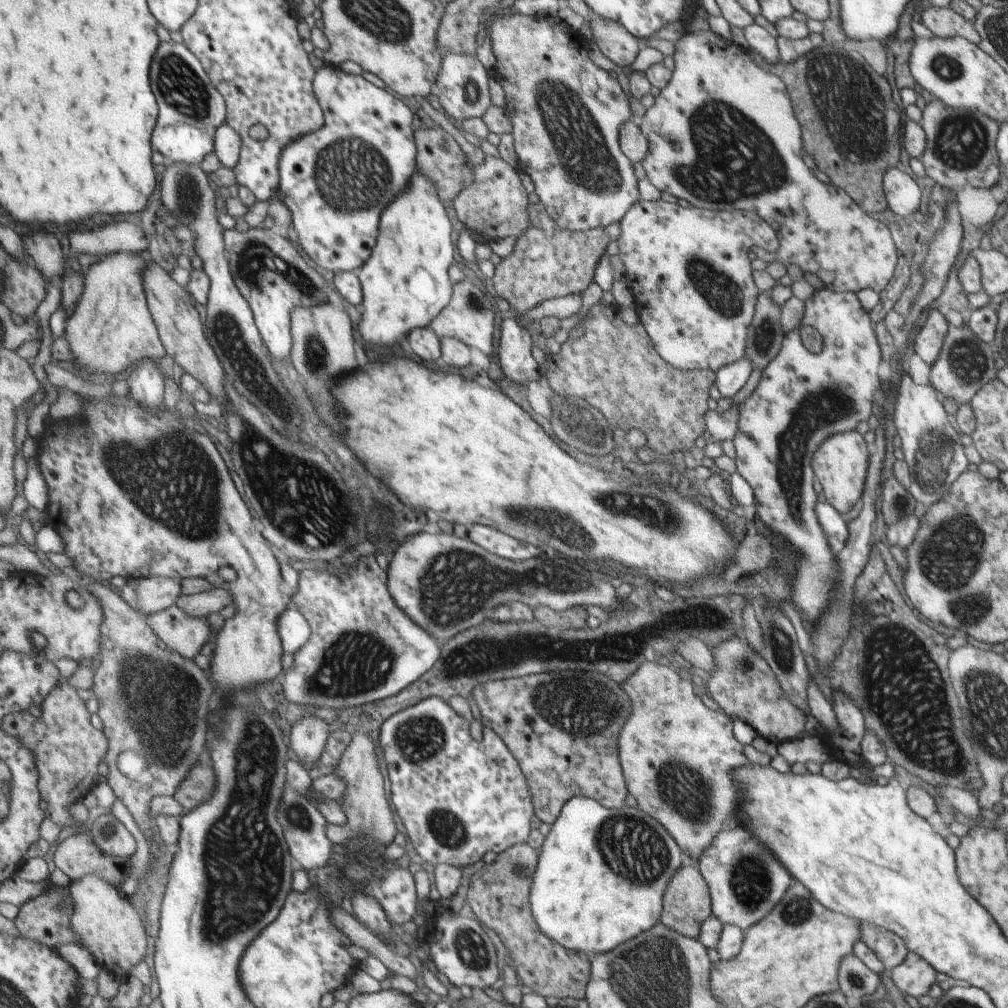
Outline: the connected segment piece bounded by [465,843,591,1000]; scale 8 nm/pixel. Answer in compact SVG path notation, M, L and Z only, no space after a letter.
M516 844L500 852L490 867L473 870L467 886L466 901L477 920L489 927L503 948L497 946L501 956L510 963L516 976L527 986L528 992L534 992L543 998L584 998L584 988L591 978L591 962L583 953L564 949L556 942L549 942L539 930L529 906L529 890L532 876L537 867L538 855L525 844Z

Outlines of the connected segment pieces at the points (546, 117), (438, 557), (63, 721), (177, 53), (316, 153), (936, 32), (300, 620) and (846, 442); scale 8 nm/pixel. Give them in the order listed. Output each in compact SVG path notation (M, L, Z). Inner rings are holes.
M519 13L503 14L501 16L488 16L484 25L486 26L485 33L490 40L490 49L495 58L495 65L493 71L496 79L500 82L502 89L505 91L506 105L504 113L511 121L511 134L513 138L514 150L519 156L517 171L527 174L533 182L534 192L537 194L539 202L544 206L545 212L562 229L569 229L570 231L584 231L597 227L607 227L610 224L617 223L619 219L623 218L625 214L637 204L637 178L631 170L629 159L625 156L620 144L621 127L625 124L625 120L629 120L629 104L627 98L623 94L623 90L619 88L617 80L611 78L607 71L598 68L587 57L588 42L575 29L569 27L563 20L555 15L546 16L529 16L520 15Z
M440 530L409 535L388 558L386 586L392 600L441 642L482 623L500 604L519 601L531 609L544 606L555 612L576 606L599 606L607 612L625 608L625 600L621 602L615 595L616 582L601 572L586 570L585 564L577 564L577 560L561 558L561 564L542 557L510 561L473 544L468 537L460 539Z
M59 682L39 709L40 716L33 716L29 711L5 714L1 728L5 730L5 734L19 739L33 753L40 774L40 800L46 804L46 818L59 829L76 828L78 832L75 834L89 835L91 830L75 820L69 808L83 796L85 788L91 786L85 782L99 776L99 766L106 760L109 752L108 736L93 726L91 713L85 702L79 698L76 688L71 688L66 683Z
M174 41L163 42L161 52L151 60L153 90L161 104L161 120L153 134L152 145L166 161L181 160L200 165L215 150L215 132L227 124L228 106L225 97L211 80L200 58L187 46Z
M327 65L315 71L315 80L313 80L313 90L315 96L319 100L319 106L325 114L326 123L321 130L308 135L302 136L299 140L289 143L282 152L281 160L279 160L279 188L277 190L279 199L290 210L292 215L292 224L298 234L299 246L302 250L319 266L331 270L333 273L340 272L357 272L357 270L367 262L369 255L372 254L372 248L376 243L378 233L378 220L385 207L389 206L393 200L393 196L403 190L409 188L413 179L413 170L415 170L415 142L411 134L411 122L413 116L409 112L409 108L395 96L391 96L387 90L381 90L373 84L369 84L361 75L348 74L343 72L340 67L335 65Z
M947 7L924 8L920 12L921 23L927 27L935 37L963 37L965 40L977 44L980 35L972 22L965 20L960 13L953 12Z
M291 605L289 610L280 618L279 632L284 650L294 653L303 648L311 638L312 628L299 609Z
M853 429L835 436L828 436L821 444L818 444L811 460L813 472L816 473L817 482L821 486L823 496L839 514L847 513L847 510L859 500L861 486L867 468L867 448L863 435Z

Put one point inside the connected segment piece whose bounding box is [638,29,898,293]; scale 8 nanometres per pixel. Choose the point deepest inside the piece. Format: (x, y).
(721, 134)

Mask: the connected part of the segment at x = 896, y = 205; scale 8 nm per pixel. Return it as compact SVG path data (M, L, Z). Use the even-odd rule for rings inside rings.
M902 166L889 168L885 172L884 191L887 197L887 206L895 214L905 218L918 208L919 188Z

